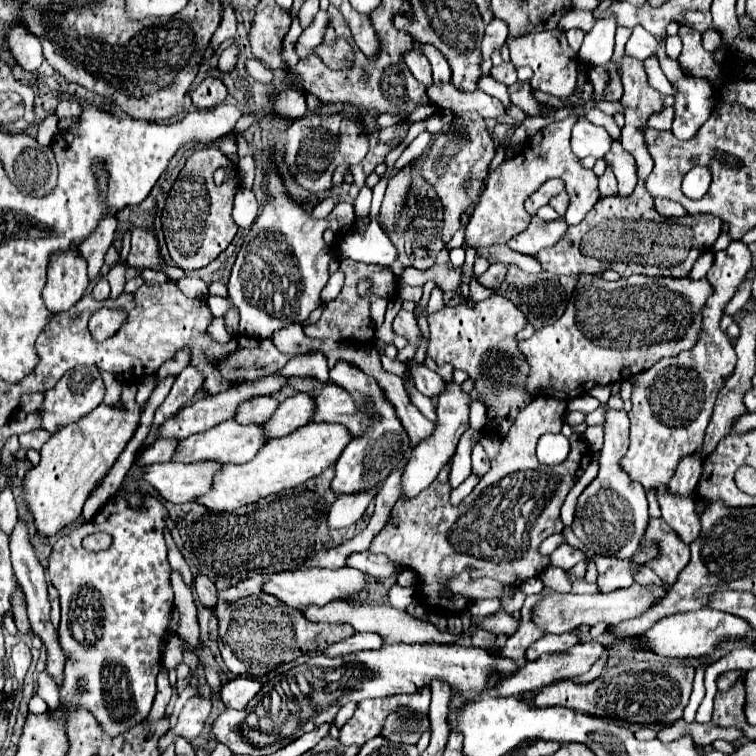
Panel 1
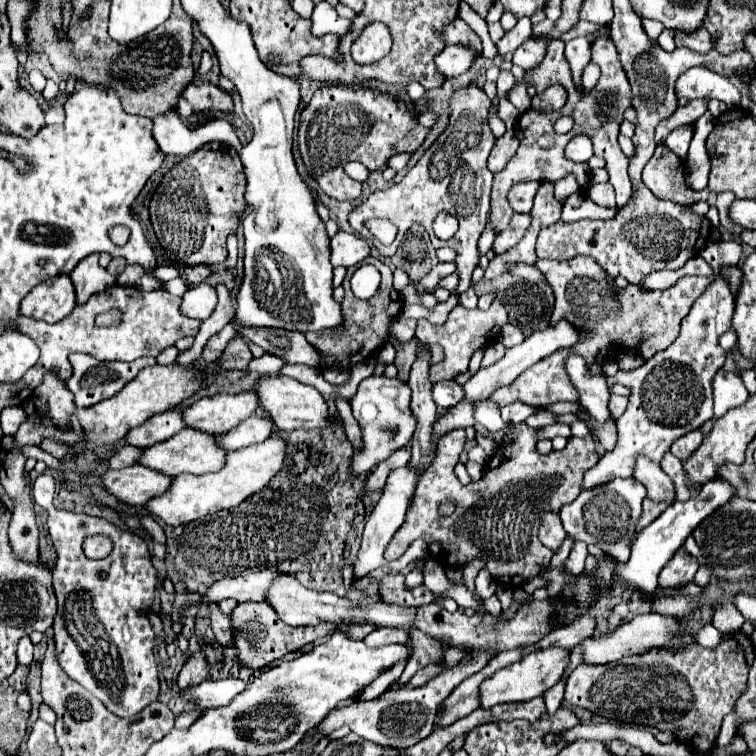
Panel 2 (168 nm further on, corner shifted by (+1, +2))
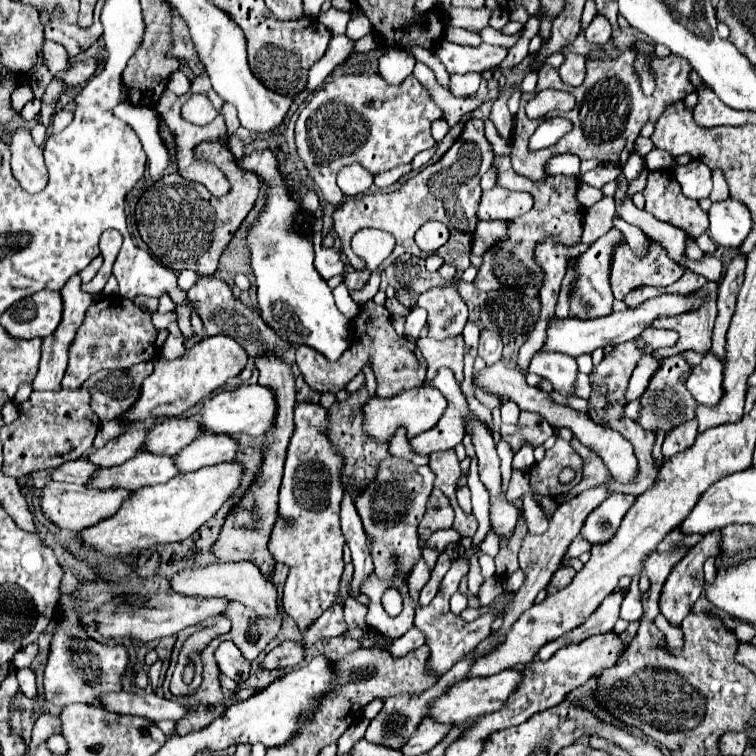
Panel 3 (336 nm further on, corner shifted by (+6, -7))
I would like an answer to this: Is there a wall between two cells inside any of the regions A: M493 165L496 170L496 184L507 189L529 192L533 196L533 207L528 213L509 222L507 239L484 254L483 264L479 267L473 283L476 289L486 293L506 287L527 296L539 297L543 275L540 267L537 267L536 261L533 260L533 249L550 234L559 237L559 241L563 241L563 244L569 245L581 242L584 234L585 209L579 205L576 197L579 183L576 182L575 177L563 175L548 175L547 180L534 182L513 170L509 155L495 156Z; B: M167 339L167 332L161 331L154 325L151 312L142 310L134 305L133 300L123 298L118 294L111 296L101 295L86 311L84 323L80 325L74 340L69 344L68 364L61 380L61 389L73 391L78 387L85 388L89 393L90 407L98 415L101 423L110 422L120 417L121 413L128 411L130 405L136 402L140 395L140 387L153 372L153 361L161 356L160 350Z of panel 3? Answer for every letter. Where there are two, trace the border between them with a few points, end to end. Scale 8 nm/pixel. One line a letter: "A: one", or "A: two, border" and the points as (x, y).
A: one
B: two, border (152, 361), (139, 361), (123, 369), (99, 369), (92, 373), (81, 386)

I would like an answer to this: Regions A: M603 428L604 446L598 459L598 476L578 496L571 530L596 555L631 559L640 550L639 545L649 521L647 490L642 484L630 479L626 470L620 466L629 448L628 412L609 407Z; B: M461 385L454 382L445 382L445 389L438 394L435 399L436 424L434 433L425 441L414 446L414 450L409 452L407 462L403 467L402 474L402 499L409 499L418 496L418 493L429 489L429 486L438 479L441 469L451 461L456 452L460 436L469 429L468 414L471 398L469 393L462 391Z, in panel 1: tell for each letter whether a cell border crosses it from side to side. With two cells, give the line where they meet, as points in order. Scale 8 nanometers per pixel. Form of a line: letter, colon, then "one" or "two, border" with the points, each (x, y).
A: one
B: one

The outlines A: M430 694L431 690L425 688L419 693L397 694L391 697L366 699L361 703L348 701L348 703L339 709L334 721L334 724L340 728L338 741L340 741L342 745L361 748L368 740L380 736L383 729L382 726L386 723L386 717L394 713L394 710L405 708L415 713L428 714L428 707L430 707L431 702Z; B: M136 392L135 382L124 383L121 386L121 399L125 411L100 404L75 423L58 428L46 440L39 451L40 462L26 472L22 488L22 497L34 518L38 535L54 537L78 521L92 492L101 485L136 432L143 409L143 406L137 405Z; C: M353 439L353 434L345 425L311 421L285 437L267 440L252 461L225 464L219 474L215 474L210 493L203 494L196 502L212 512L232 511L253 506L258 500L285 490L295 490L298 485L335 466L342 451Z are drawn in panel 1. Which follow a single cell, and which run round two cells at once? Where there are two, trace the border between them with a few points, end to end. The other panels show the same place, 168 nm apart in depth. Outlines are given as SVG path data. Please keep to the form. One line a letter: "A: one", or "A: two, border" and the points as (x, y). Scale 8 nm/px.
A: two, border (357, 703), (350, 718), (341, 728)
B: one
C: one

